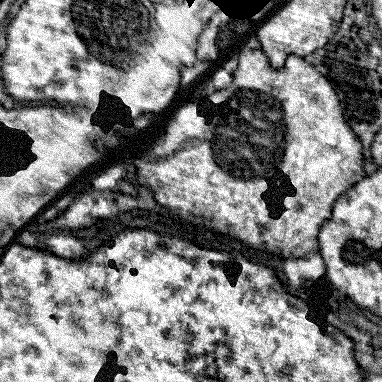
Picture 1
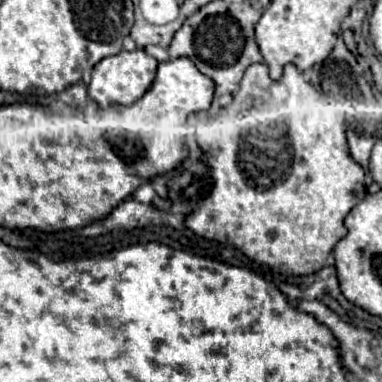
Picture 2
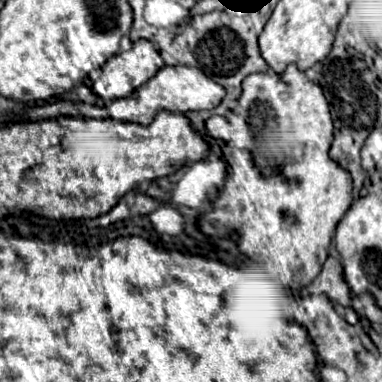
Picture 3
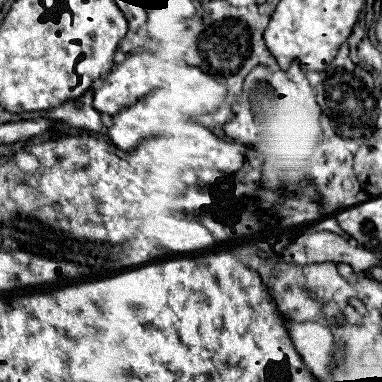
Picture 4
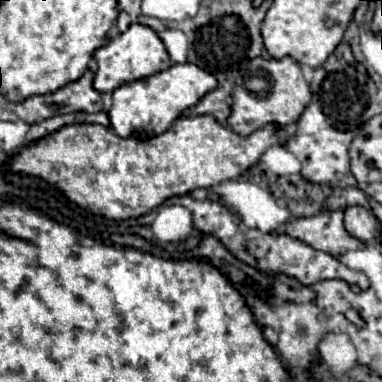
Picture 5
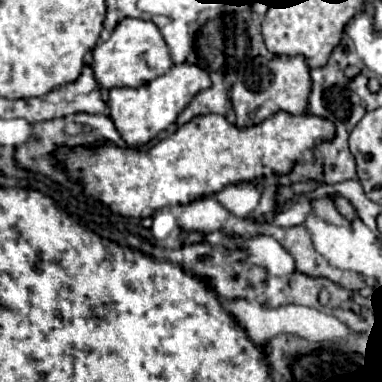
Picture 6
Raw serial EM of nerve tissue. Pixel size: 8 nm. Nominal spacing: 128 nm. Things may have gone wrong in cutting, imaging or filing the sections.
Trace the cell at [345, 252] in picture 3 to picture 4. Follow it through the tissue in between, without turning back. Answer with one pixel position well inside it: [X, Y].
[377, 217]

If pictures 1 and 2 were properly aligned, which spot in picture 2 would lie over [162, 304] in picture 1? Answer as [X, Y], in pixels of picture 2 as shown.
[175, 320]

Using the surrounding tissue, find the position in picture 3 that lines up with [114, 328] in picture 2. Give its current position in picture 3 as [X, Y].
[102, 327]

